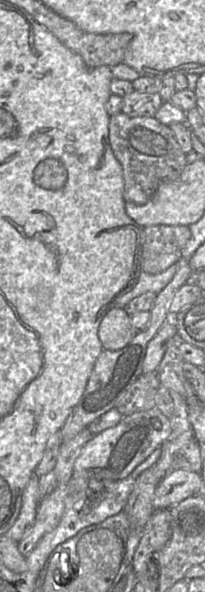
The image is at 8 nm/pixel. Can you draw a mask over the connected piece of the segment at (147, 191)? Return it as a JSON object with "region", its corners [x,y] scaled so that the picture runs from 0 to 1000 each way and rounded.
{"region":[[[600,189],[537,196],[532,243],[595,280],[610,341],[712,345],[790,306],[859,302],[917,277],[824,213],[756,198],[629,198]]]}

